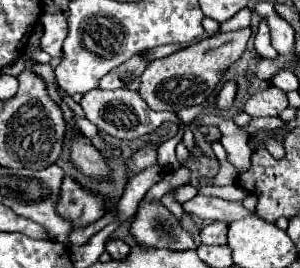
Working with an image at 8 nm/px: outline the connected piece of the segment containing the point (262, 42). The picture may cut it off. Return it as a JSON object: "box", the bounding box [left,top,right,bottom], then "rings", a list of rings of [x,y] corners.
{"box":[255,22,277,58],"rings":[[[265,22],[259,24],[259,32],[255,36],[255,50],[263,56],[263,58],[275,58],[277,50],[271,46],[271,38],[269,38],[269,28]]]}

